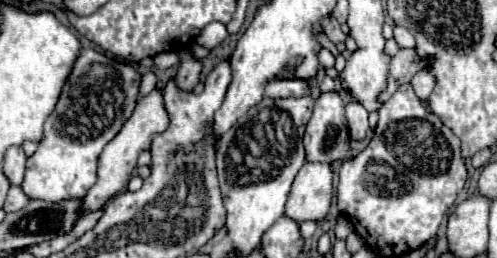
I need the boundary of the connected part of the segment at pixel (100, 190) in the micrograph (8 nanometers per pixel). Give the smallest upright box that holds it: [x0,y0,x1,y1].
[82,88,168,212]

